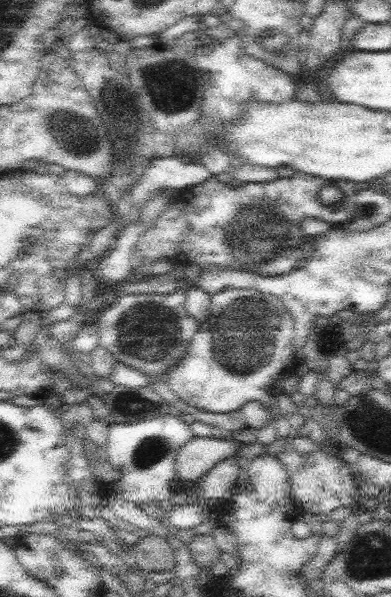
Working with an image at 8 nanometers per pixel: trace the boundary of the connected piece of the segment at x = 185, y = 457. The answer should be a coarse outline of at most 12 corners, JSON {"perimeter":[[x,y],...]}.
{"perimeter":[[191,439],[175,466],[184,486],[239,453],[241,441]]}

